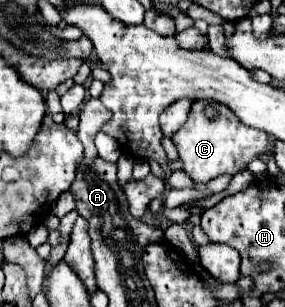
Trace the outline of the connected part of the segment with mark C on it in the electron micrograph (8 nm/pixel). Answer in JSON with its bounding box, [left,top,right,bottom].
[173,99,269,183]

